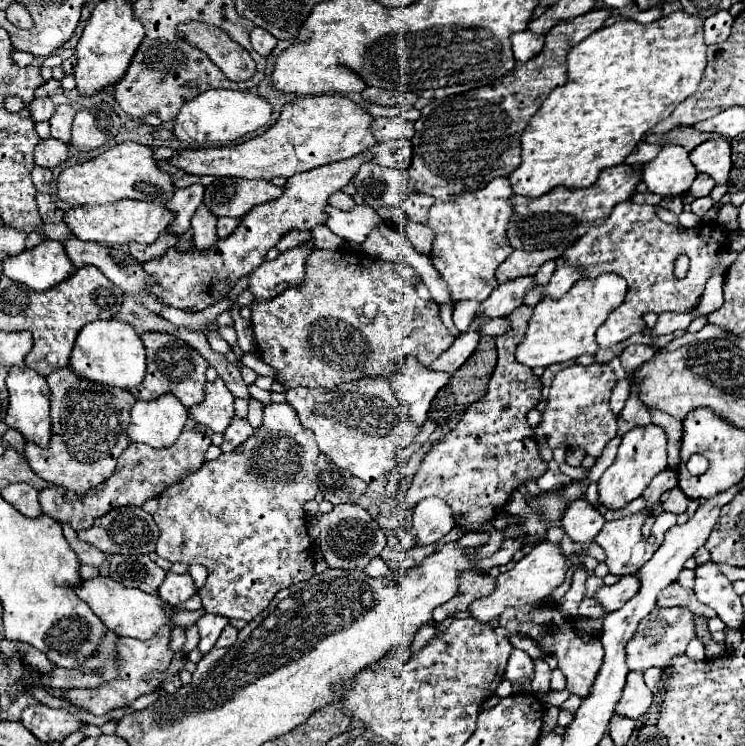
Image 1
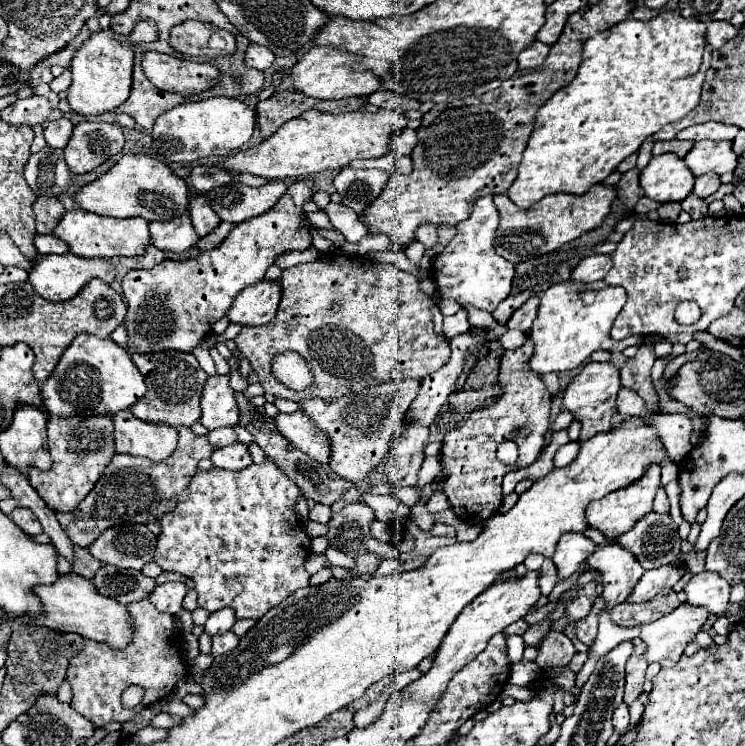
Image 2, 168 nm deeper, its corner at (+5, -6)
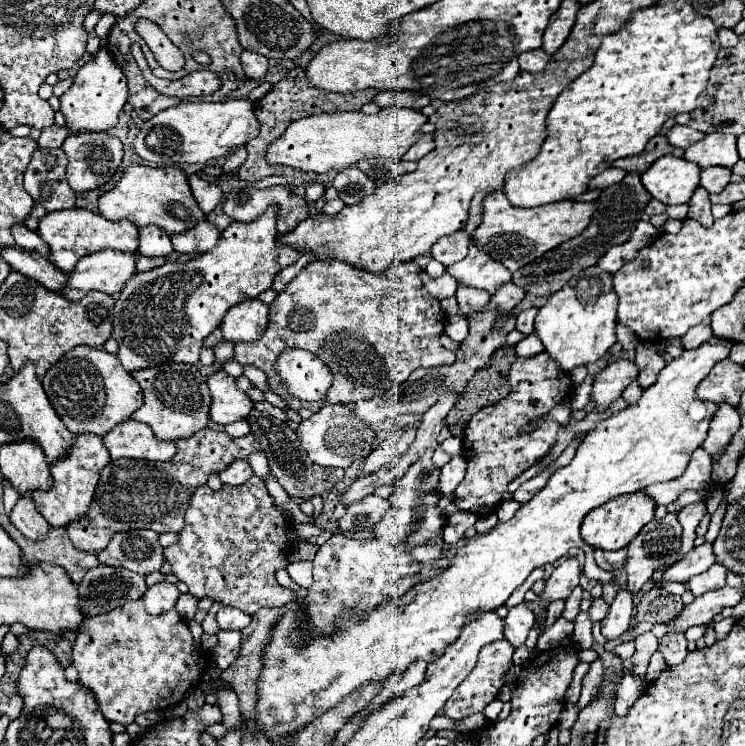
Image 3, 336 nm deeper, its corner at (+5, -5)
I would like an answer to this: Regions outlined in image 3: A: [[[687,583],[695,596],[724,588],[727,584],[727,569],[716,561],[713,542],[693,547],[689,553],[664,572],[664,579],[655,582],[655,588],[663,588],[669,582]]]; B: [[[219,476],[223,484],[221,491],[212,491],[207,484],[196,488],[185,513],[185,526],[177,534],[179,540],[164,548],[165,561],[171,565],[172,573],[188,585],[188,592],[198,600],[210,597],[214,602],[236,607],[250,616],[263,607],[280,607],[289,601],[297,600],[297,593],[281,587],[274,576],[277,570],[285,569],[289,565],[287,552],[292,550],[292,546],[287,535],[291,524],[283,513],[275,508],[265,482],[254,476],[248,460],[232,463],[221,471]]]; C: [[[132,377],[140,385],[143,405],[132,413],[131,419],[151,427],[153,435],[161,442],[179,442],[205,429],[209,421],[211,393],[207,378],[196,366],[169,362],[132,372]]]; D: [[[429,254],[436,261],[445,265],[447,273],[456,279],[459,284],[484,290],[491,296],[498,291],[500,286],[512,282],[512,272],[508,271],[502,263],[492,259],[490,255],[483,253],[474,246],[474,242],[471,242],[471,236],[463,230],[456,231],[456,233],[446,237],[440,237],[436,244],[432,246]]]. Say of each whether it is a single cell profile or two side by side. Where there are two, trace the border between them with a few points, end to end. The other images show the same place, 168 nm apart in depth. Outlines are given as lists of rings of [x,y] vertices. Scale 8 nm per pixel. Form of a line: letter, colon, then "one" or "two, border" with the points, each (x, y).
A: two, border (716, 563), (706, 570), (695, 574), (687, 582)
B: two, border (253, 476), (239, 486), (223, 484)
C: one
D: two, border (471, 242), (465, 256), (447, 268)

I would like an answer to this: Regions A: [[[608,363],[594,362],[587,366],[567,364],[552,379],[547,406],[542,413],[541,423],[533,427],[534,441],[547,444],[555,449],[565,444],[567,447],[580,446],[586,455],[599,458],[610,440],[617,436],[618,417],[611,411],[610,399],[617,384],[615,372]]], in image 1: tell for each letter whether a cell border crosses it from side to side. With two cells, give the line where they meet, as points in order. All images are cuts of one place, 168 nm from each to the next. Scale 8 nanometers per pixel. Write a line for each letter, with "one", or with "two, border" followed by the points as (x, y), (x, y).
A: one

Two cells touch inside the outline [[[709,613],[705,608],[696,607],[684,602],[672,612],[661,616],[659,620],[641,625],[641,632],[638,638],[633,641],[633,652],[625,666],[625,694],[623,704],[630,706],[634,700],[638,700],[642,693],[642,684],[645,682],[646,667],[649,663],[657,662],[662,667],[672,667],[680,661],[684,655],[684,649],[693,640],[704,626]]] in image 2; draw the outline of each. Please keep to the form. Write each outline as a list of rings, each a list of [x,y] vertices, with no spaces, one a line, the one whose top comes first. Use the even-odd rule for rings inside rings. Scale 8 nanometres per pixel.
[[[684,602],[672,612],[661,616],[659,620],[641,625],[640,641],[645,644],[645,651],[641,653],[647,663],[657,662],[662,667],[672,667],[684,655],[684,649],[693,640],[704,626],[709,613],[705,608],[696,607]]]
[[[640,637],[633,641],[633,652],[625,666],[625,694],[623,704],[630,706],[634,700],[638,700],[642,693],[642,684],[645,682],[646,667],[649,663],[643,660],[641,653],[645,651],[645,644],[641,643]]]

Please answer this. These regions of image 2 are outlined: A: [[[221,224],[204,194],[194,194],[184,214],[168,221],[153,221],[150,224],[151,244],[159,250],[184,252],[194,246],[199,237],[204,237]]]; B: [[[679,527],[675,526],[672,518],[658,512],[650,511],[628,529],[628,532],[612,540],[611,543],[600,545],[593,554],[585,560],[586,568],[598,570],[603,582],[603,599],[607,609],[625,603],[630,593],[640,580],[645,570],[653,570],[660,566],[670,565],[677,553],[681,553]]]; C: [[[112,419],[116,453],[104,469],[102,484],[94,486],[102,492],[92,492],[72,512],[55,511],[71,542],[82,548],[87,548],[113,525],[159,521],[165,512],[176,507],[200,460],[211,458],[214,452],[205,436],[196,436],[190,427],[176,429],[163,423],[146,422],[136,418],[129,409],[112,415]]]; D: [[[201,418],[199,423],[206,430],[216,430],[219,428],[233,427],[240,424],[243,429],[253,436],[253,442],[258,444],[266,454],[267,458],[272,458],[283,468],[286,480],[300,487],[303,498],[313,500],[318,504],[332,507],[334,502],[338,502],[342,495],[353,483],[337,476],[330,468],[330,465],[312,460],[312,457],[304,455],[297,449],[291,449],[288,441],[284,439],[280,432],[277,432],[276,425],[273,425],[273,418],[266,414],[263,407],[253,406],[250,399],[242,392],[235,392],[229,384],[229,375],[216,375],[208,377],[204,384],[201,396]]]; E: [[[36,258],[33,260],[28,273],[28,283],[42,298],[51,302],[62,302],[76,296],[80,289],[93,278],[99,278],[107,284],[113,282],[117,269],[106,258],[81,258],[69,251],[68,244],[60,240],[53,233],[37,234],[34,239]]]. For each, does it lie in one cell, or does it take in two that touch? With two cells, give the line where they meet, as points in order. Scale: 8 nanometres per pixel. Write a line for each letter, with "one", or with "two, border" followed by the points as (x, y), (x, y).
A: two, border (188, 208), (191, 224), (198, 237)
B: two, border (615, 540), (635, 557), (644, 571)
C: two, border (178, 429), (176, 446), (167, 457), (159, 461), (130, 453), (116, 453)
D: two, border (235, 392), (234, 399), (238, 408), (238, 422)
E: two, border (69, 251), (60, 254), (53, 252), (39, 254), (37, 256)

